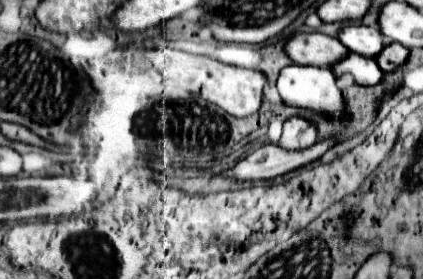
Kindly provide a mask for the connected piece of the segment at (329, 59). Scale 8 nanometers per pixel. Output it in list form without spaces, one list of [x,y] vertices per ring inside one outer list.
[[[302,32],[294,34],[286,42],[286,54],[296,64],[330,68],[344,60],[350,54],[350,50],[338,38],[326,36],[322,32]]]

